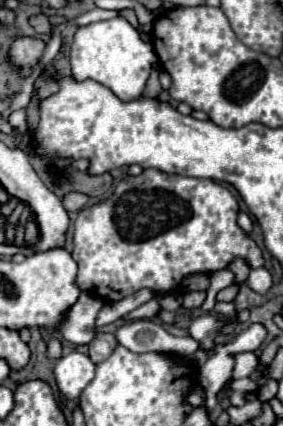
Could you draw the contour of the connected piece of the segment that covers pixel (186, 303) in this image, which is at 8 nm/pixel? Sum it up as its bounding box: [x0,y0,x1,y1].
[183,292,207,308]

